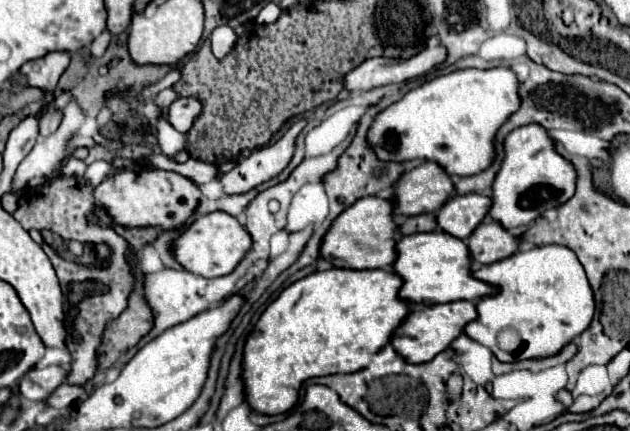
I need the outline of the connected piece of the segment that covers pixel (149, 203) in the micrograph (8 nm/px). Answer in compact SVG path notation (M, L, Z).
M145 167L139 171L123 169L115 173L115 177L107 177L105 181L101 181L93 189L93 193L97 203L105 207L105 211L115 219L115 223L125 227L175 229L185 223L185 219L193 213L199 203L199 189L191 179L175 171L163 171L155 167Z

